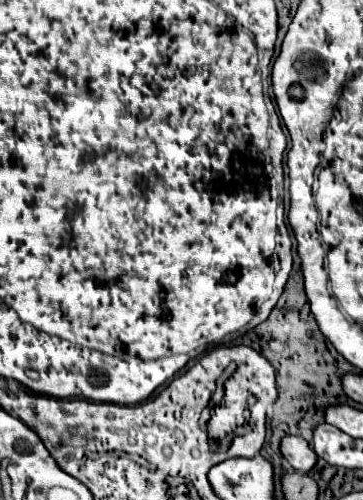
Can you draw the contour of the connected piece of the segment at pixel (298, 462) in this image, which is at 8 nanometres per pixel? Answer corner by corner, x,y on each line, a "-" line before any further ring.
284,436
280,440
280,452
282,452
282,458
294,470
300,470
300,472
308,472
318,460
316,452
302,436

